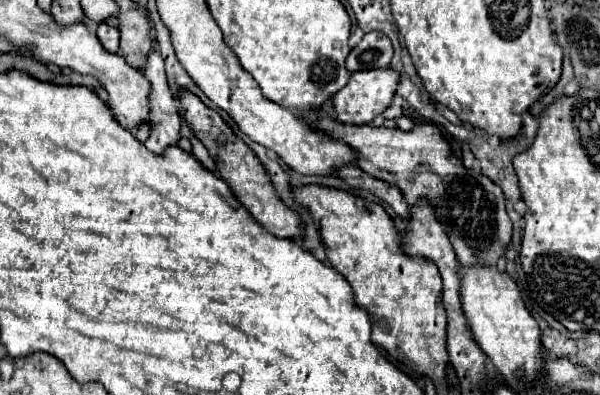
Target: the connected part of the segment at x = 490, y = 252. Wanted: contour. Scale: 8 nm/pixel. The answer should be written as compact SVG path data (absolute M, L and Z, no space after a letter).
M327 111L321 113L319 129L333 139L345 141L357 153L357 167L365 173L397 185L409 203L429 201L435 205L437 219L445 225L447 237L457 253L461 267L497 267L511 243L511 219L505 211L503 191L483 173L467 169L461 157L451 153L447 139L433 123L415 125L411 131L373 127L373 125L343 125Z

